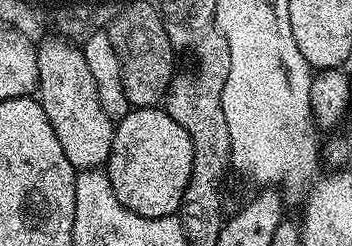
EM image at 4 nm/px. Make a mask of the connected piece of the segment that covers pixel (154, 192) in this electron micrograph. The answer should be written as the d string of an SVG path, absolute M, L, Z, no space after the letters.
M153 106L144 110L132 108L122 120L114 123L114 131L105 173L117 200L121 200L125 208L137 212L137 216L169 218L178 215L194 166L193 140L189 132L185 132L185 128L181 128L181 124L177 124L177 120L173 120L173 116L169 116L166 109Z

